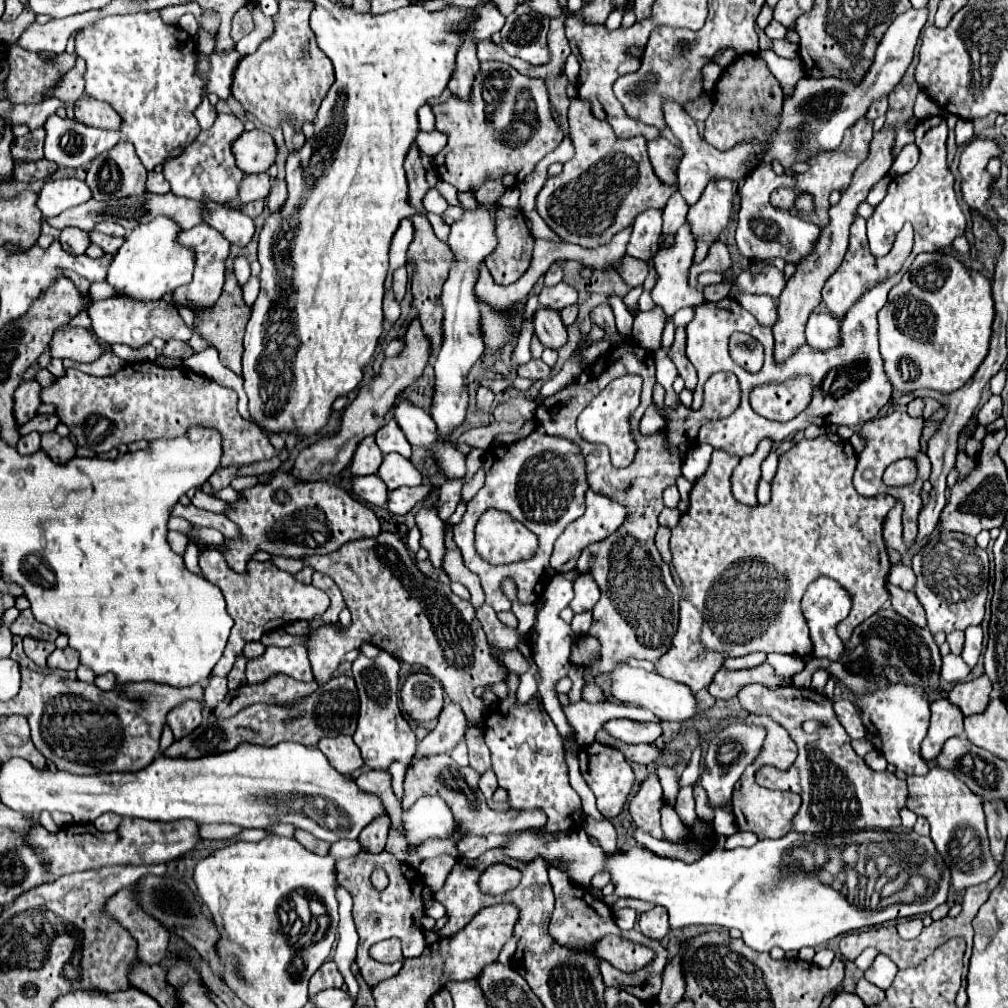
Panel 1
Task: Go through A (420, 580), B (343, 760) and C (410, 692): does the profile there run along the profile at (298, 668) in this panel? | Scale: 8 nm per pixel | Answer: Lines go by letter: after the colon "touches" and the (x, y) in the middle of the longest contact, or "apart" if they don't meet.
A: touches (309, 663)
B: apart
C: apart

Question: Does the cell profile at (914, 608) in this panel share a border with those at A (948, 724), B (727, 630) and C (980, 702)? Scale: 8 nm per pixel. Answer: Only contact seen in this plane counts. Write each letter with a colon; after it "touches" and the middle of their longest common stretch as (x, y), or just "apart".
A: apart
B: touches (888, 591)
C: apart

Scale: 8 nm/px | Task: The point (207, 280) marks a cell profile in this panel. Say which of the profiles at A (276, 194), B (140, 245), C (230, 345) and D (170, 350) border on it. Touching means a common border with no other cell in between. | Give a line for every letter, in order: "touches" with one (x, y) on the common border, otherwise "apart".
A: apart
B: touches (193, 257)
C: touches (218, 297)
D: apart

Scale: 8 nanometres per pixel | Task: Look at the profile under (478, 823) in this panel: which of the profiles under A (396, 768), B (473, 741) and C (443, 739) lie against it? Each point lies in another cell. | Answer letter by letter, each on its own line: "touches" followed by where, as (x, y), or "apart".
A: touches (403, 784)
B: touches (474, 769)
C: touches (431, 754)

